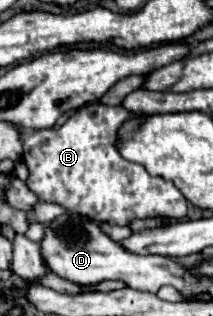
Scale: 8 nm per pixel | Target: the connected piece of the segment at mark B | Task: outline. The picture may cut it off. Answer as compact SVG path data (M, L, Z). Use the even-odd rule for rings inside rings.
M90 104L70 116L58 130L32 132L22 140L22 160L30 170L26 180L28 188L38 196L38 200L60 204L70 212L114 226L126 226L138 218L184 218L188 200L174 182L150 176L142 164L128 162L120 156L116 132L132 118L138 118L138 114L124 106Z

